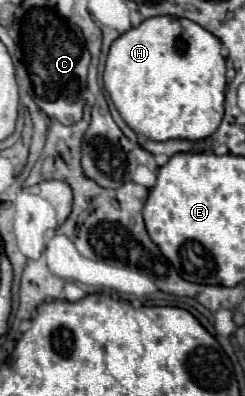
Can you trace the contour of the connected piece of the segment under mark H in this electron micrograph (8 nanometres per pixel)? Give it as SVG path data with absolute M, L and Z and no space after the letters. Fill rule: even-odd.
M157 16L119 36L109 50L103 84L125 124L149 140L201 140L211 136L223 120L227 66L221 42L187 18Z

